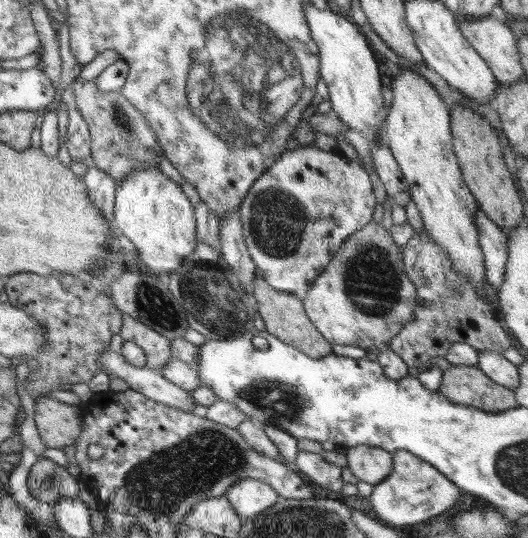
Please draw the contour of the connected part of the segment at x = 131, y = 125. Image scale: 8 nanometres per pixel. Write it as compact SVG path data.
M77 78L73 81L73 95L75 104L89 128L91 138L90 163L98 170L103 170L113 181L120 186L133 170L137 168L159 167L162 147L150 123L136 107L121 93L120 90L100 92L95 80L84 81Z

